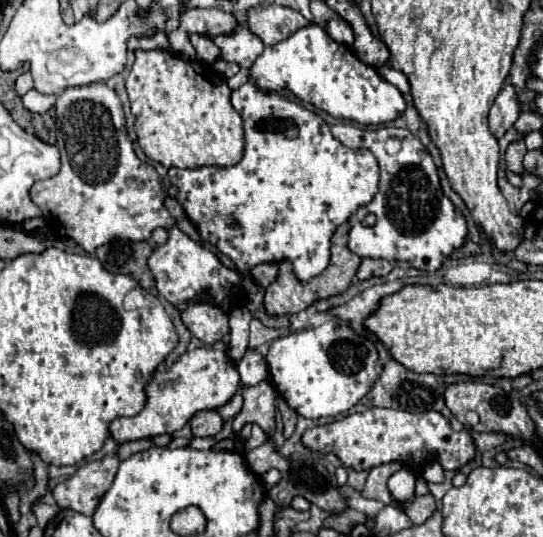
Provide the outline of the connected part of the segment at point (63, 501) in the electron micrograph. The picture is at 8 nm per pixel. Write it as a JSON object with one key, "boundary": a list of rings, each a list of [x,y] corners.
{"boundary":[[[116,454],[84,464],[74,476],[66,478],[54,488],[54,498],[58,506],[92,516],[96,504],[110,488],[118,466],[120,458]]]}

